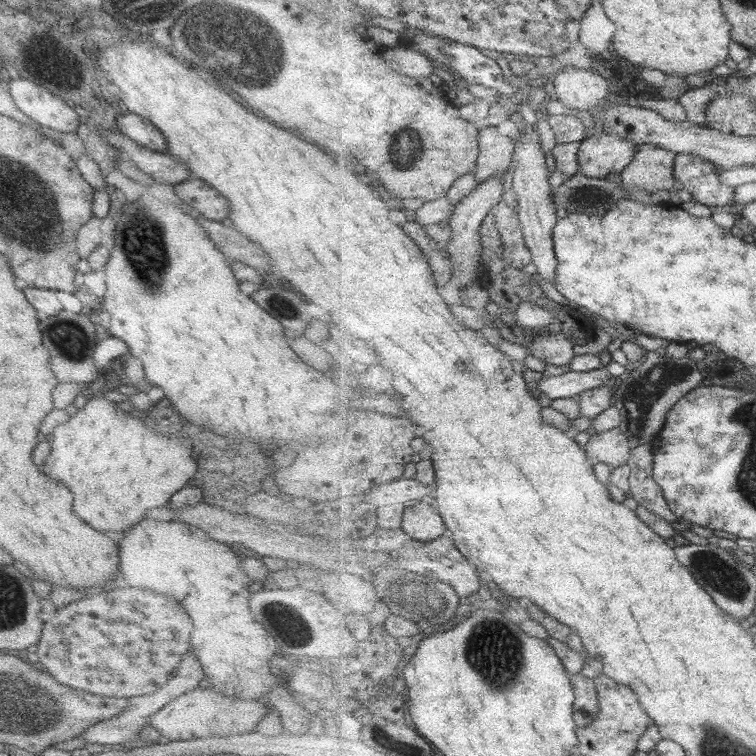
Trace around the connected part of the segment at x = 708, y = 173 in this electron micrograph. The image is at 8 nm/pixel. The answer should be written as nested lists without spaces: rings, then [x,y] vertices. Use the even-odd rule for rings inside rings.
[[[694,154],[676,155],[674,172],[695,200],[709,208],[734,204],[736,188],[725,185],[715,172],[716,165]]]

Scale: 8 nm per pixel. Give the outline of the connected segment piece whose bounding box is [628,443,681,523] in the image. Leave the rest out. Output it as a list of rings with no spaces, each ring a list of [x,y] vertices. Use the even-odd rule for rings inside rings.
[[[645,444],[632,450],[632,456],[629,460],[628,466],[631,473],[629,476],[630,493],[632,498],[637,504],[644,506],[654,514],[658,514],[660,517],[666,519],[669,523],[675,521],[681,521],[678,516],[668,506],[667,499],[665,499],[663,489],[659,487],[659,484],[653,480],[653,453],[656,451],[657,444]]]

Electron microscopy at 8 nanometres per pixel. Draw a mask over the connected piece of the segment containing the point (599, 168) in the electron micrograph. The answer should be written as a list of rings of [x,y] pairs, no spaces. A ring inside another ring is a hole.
[[[602,130],[582,141],[578,152],[580,172],[589,178],[606,179],[609,174],[619,174],[634,159],[635,146],[623,136]]]

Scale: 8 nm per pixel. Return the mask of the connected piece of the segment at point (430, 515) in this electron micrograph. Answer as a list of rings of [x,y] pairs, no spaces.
[[[429,503],[413,505],[407,508],[403,530],[414,539],[427,542],[440,536],[449,534],[444,518],[437,511],[437,507],[431,507]]]

